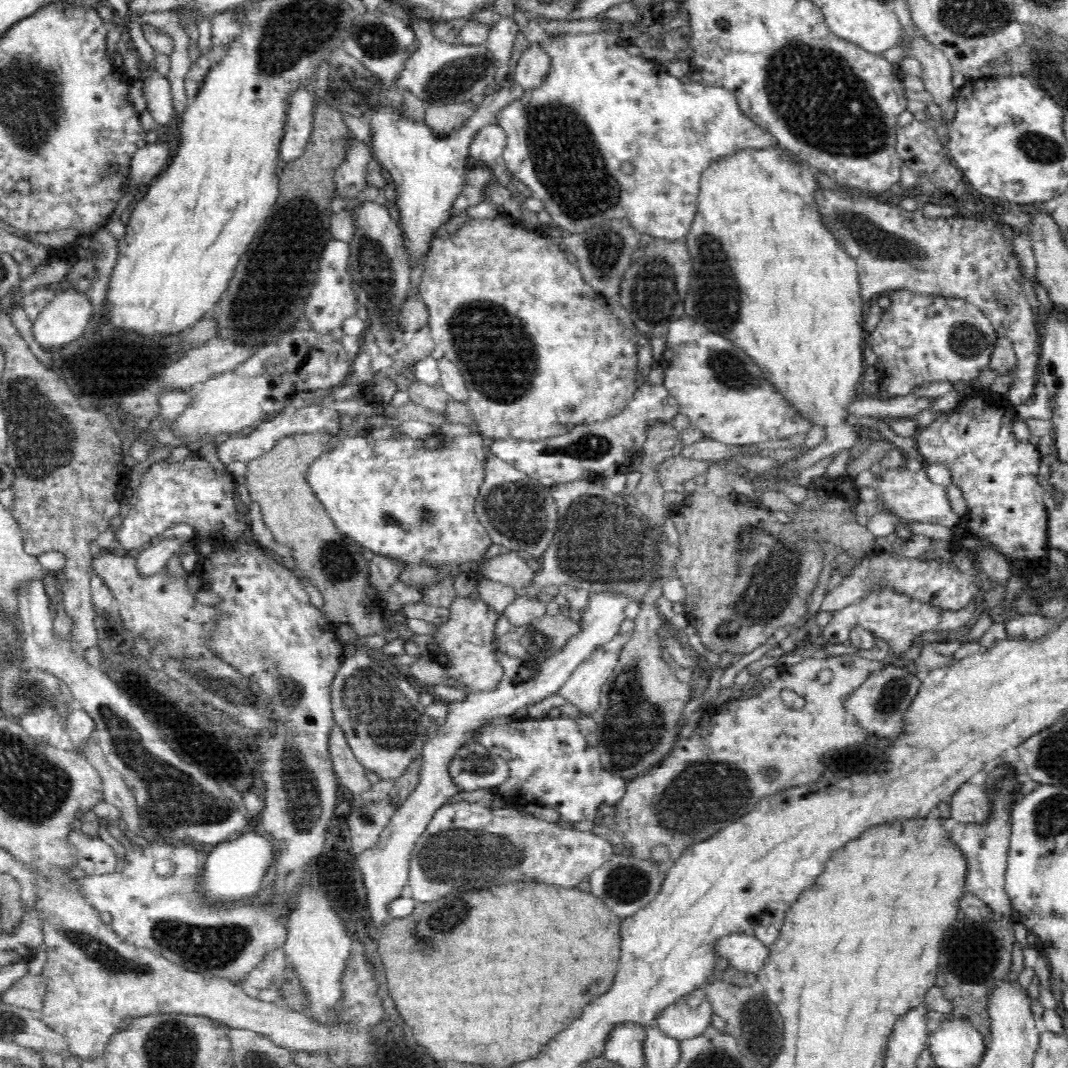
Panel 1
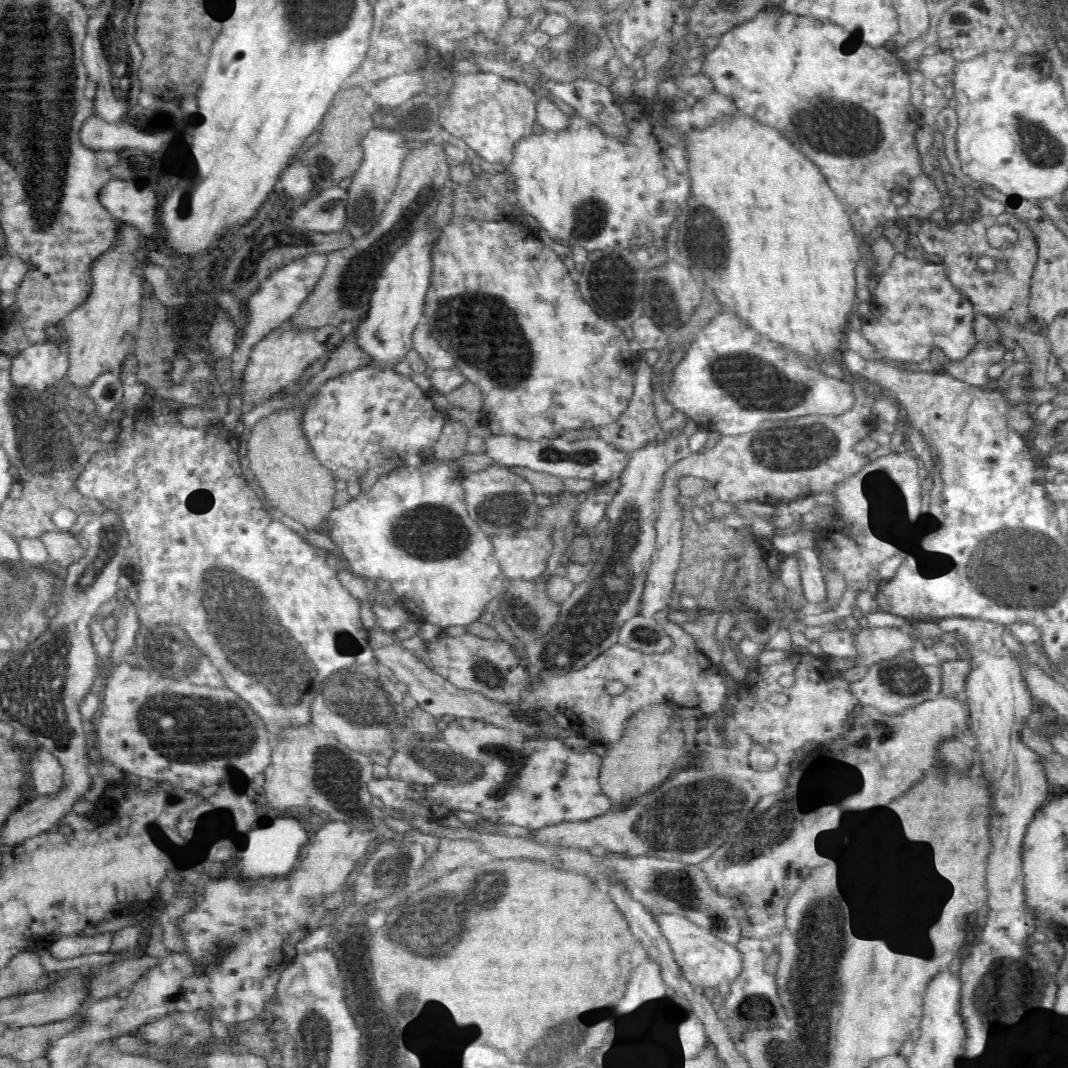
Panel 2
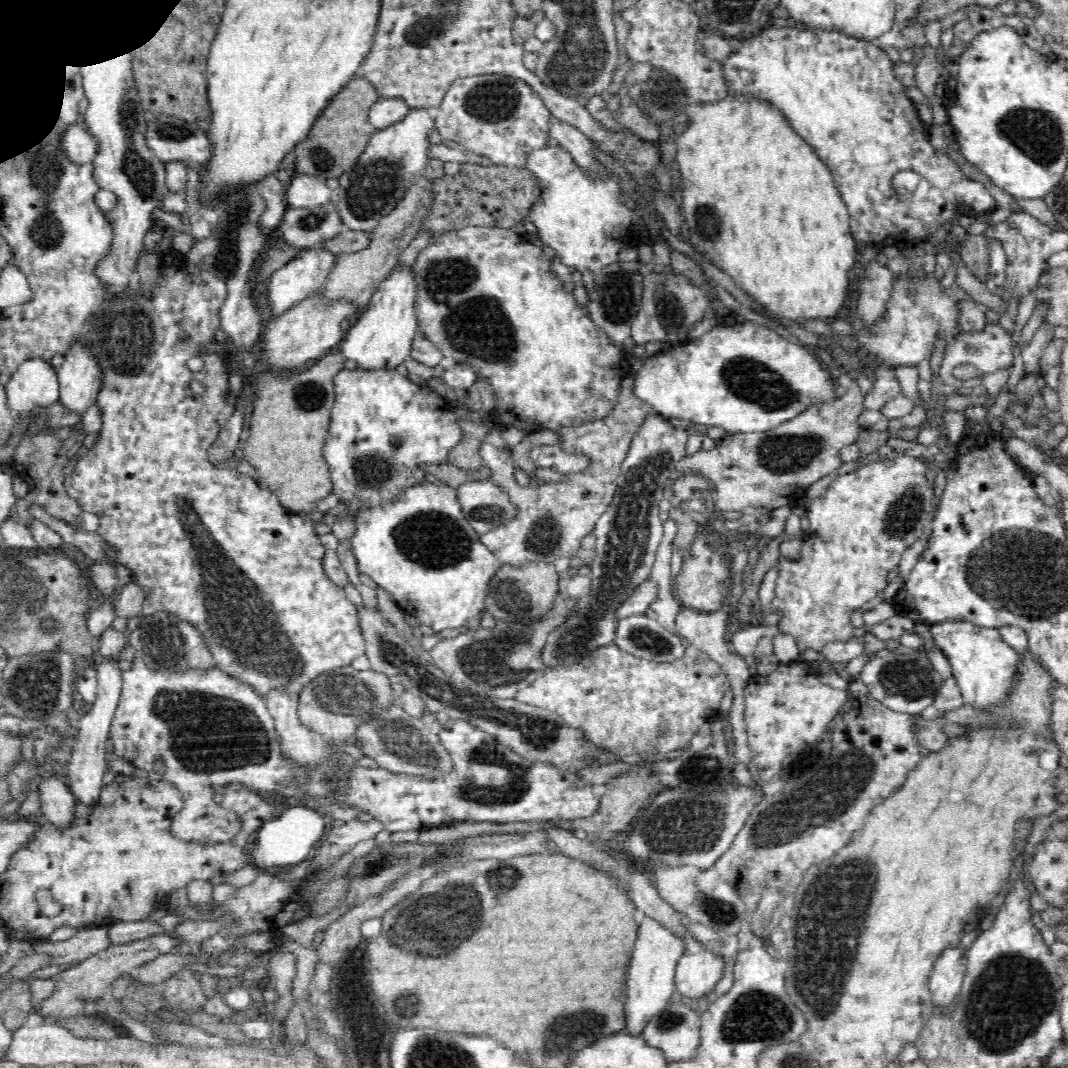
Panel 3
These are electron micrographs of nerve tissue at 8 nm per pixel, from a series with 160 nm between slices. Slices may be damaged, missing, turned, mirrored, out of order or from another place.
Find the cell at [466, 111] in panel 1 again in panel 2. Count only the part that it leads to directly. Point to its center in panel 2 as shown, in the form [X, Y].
[346, 289]

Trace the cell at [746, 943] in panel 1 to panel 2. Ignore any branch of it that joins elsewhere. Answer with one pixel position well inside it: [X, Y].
[704, 961]

